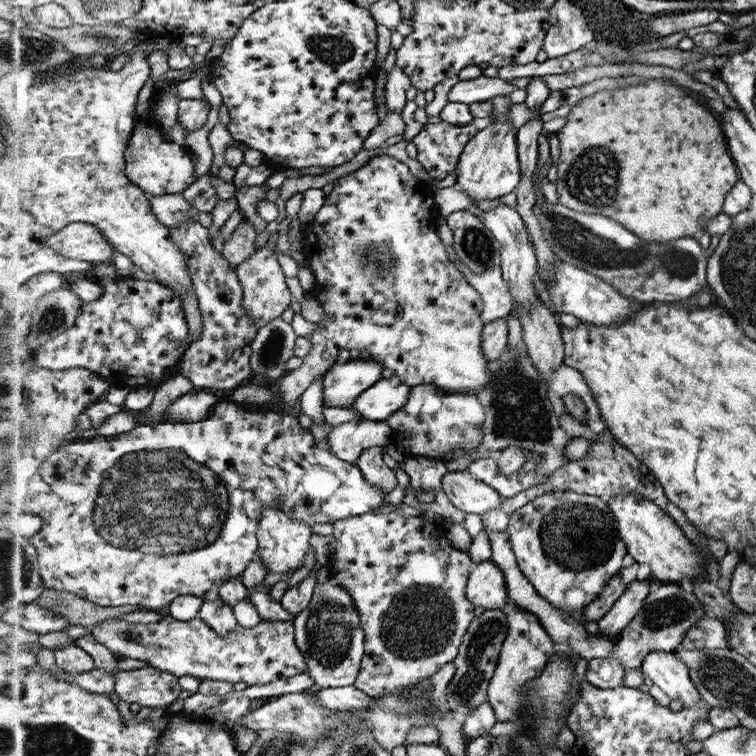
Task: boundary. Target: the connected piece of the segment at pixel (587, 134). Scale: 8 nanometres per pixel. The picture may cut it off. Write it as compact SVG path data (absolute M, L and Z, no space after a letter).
M660 79L660 82L648 80L646 84L638 84L638 86L598 91L585 97L570 109L567 116L568 123L556 132L560 142L560 156L556 166L557 179L555 180L558 203L584 214L608 214L608 218L615 219L616 222L624 222L624 226L628 226L628 230L632 230L634 234L640 234L640 238L644 238L648 242L672 242L679 238L696 237L696 232L698 230L702 232L702 228L707 225L708 220L711 221L717 214L723 212L727 194L739 180L738 166L735 159L730 158L730 149L726 148L722 128L720 128L718 120L712 116L712 112L706 110L694 98L690 98L682 88L678 88L674 84L664 84L662 80Z

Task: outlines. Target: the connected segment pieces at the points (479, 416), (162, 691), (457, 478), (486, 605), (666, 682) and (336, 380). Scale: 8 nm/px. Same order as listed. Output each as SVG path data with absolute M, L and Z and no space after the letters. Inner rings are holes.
M434 384L411 387L407 405L387 418L394 440L409 456L441 459L455 450L477 448L486 433L486 410L474 394L454 394Z
M151 665L120 671L117 676L117 694L126 702L137 702L148 708L174 704L182 691L179 675Z
M468 470L447 472L442 488L454 507L466 514L483 515L498 508L502 502L494 488L474 480Z
M491 560L475 565L467 580L467 598L477 607L488 610L502 609L509 600L503 572Z
M652 651L643 658L641 667L671 700L679 700L684 707L699 705L703 701L698 687L692 682L690 668L675 651Z
M354 356L345 363L333 364L322 379L324 405L349 408L360 393L383 378L382 371L383 363L374 358Z

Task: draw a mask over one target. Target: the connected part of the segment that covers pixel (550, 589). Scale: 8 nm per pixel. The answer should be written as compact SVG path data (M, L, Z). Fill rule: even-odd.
M572 491L546 493L514 511L506 530L518 568L552 607L568 611L585 609L603 593L606 583L620 572L627 554L626 545L619 538L618 524L605 499Z

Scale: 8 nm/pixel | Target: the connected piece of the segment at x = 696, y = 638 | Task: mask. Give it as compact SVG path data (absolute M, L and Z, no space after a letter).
M708 615L699 618L695 628L687 630L686 637L682 639L681 649L706 650L726 649L729 646L729 632L727 626L719 620Z

